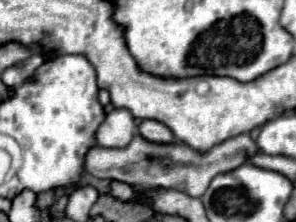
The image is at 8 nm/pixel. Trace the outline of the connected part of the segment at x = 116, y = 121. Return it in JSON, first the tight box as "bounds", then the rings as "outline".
{"bounds":[96,110,136,148],"outline":[[[112,110],[96,132],[98,146],[124,148],[136,134],[134,116],[128,110]]]}

